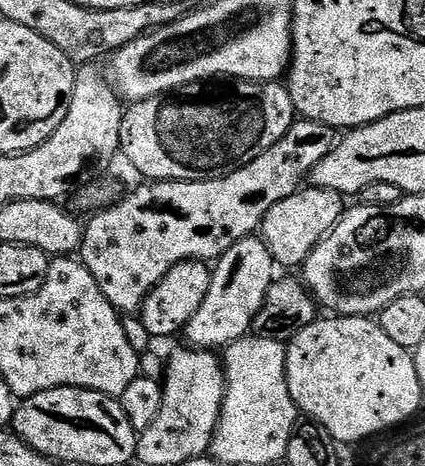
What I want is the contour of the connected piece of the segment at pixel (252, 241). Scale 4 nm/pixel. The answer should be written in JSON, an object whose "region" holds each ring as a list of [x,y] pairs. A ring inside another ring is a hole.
{"region":[[[259,236],[244,237],[215,262],[212,283],[202,307],[190,319],[186,336],[196,347],[227,347],[252,333],[252,324],[264,307],[264,300],[277,276],[278,266],[271,250]],[[276,273],[276,274],[275,274]]]}

